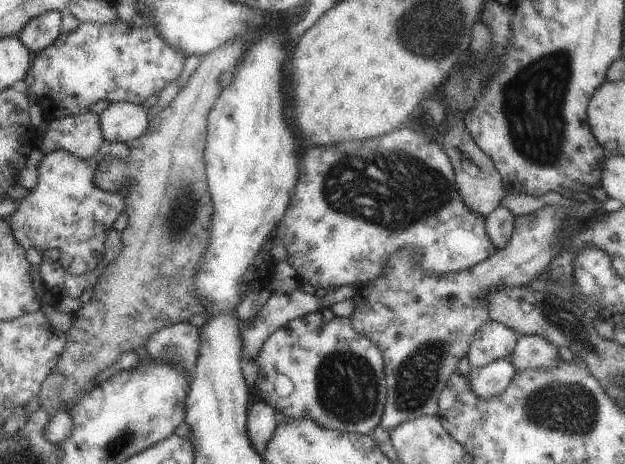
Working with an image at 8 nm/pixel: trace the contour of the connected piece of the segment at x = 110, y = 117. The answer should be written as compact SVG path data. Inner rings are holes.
M130 101L111 102L110 106L99 114L103 137L129 145L146 134L150 119L149 109Z

